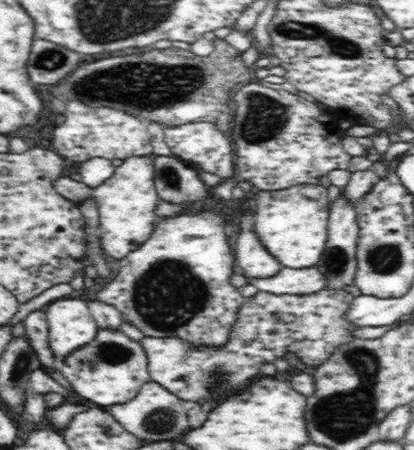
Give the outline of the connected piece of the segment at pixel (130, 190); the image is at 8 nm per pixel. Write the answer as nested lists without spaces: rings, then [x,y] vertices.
[[[154,155],[132,156],[117,163],[115,174],[95,190],[89,190],[89,186],[81,188],[79,180],[73,178],[61,176],[53,181],[53,188],[66,199],[77,200],[79,192],[85,190],[83,198],[93,196],[97,200],[101,212],[101,228],[97,231],[101,232],[100,245],[107,250],[105,253],[111,255],[111,258],[121,260],[127,253],[139,248],[154,231],[154,224],[159,219],[155,210],[163,201],[155,188]]]

